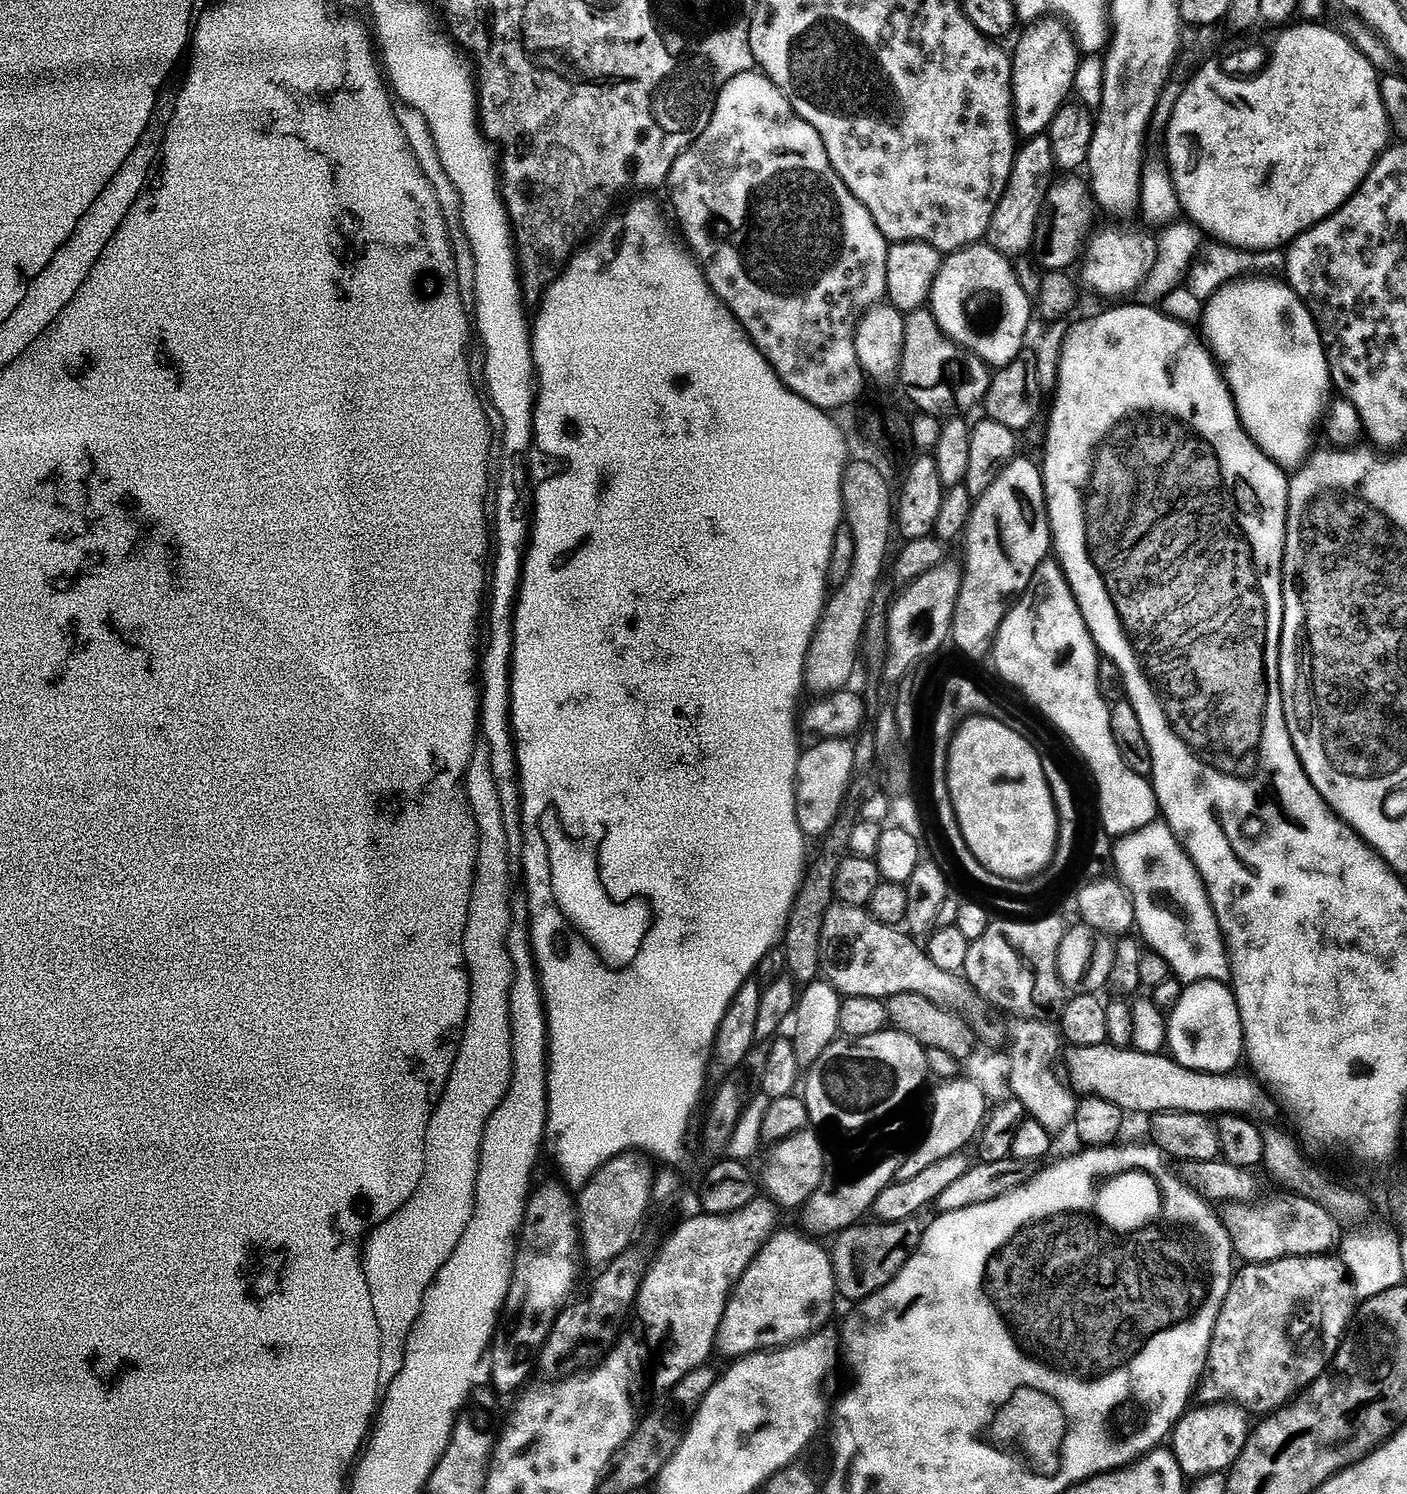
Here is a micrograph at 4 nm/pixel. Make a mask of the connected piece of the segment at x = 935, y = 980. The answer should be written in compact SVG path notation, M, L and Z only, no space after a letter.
M836 902L826 913L822 922L820 971L823 979L844 998L857 996L884 1000L903 992L913 992L937 1002L948 1002L944 1000L954 999L956 992L966 988L965 981L957 973L938 970L938 966L930 962L927 951L921 945L919 948L914 941L916 940L907 931L891 924L878 922L871 912L863 907Z

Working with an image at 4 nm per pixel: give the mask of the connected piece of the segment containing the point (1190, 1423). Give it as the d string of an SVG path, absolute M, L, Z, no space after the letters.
M1229 1403L1196 1406L1185 1412L1170 1433L1170 1450L1176 1455L1178 1466L1184 1471L1185 1477L1227 1473L1248 1441L1250 1423L1247 1419L1249 1417L1243 1409Z

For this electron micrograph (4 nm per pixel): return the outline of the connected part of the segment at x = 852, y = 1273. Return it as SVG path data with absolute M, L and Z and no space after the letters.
M913 1218L893 1224L861 1222L843 1229L835 1237L836 1249L833 1247L830 1252L839 1291L843 1294L845 1292L854 1302L859 1302L887 1286L920 1246L922 1224L918 1221Z

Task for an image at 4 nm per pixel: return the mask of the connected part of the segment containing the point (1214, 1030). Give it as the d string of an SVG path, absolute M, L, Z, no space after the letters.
M1223 981L1189 983L1167 1019L1167 1047L1172 1058L1195 1072L1231 1073L1243 1061L1244 1027L1235 991Z

